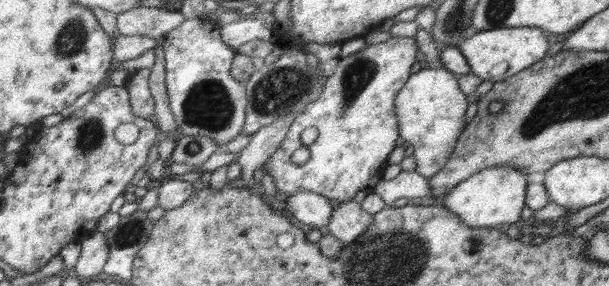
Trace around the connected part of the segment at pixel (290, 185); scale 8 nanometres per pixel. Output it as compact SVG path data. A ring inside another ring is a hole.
M395 36L389 38L386 42L366 45L362 50L351 54L347 57L340 58L336 69L334 69L333 73L325 79L325 85L318 100L315 100L312 104L309 104L304 112L298 112L295 119L292 121L292 124L289 126L287 130L286 136L284 140L280 143L280 146L276 149L276 152L265 162L266 170L272 176L274 180L274 184L278 190L278 194L282 197L292 196L292 194L300 194L303 192L314 192L314 194L318 194L328 198L330 200L337 200L340 203L346 202L346 200L352 201L354 199L354 194L356 192L371 190L372 187L378 183L383 178L383 173L385 168L387 167L387 159L389 158L390 152L394 150L399 144L400 136L399 136L399 122L396 116L396 108L395 108L395 98L396 95L400 92L400 89L404 86L404 83L408 80L408 77L411 75L410 70L412 70L412 64L416 62L416 52L418 47L415 43L414 37L407 36ZM309 126L314 126L314 128L318 129L318 137L314 142L308 146L305 146L310 150L310 156L305 164L295 164L292 162L292 154L294 154L295 150L298 148L302 148L304 146L302 141L300 141L300 134L306 130Z

